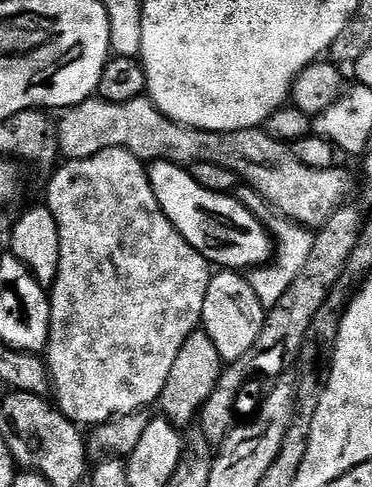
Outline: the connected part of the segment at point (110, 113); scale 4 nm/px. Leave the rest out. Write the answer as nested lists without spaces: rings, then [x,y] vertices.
[[[142,95],[129,102],[107,102],[100,99],[90,99],[74,105],[72,109],[64,110],[61,119],[56,122],[60,156],[62,158],[78,161],[87,159],[99,151],[108,149],[123,149],[131,151],[142,161],[170,161],[175,165],[192,167],[191,165],[214,165],[217,169],[226,169],[229,173],[238,173],[259,196],[274,205],[280,216],[286,217],[298,225],[306,227],[320,227],[337,212],[338,208],[346,204],[349,192],[353,189],[353,177],[345,169],[316,169],[313,165],[304,165],[290,146],[284,141],[277,141],[264,128],[240,129],[230,133],[219,131],[203,131],[191,129],[188,125],[180,125],[172,121],[167,115],[157,110],[156,105],[148,96]]]

